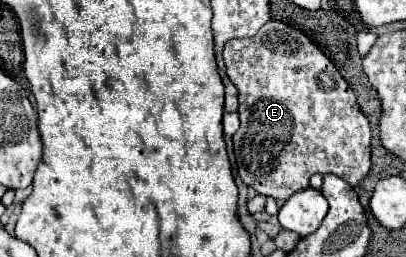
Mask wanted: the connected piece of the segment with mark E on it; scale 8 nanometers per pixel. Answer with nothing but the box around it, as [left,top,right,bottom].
[224,21,372,201]

